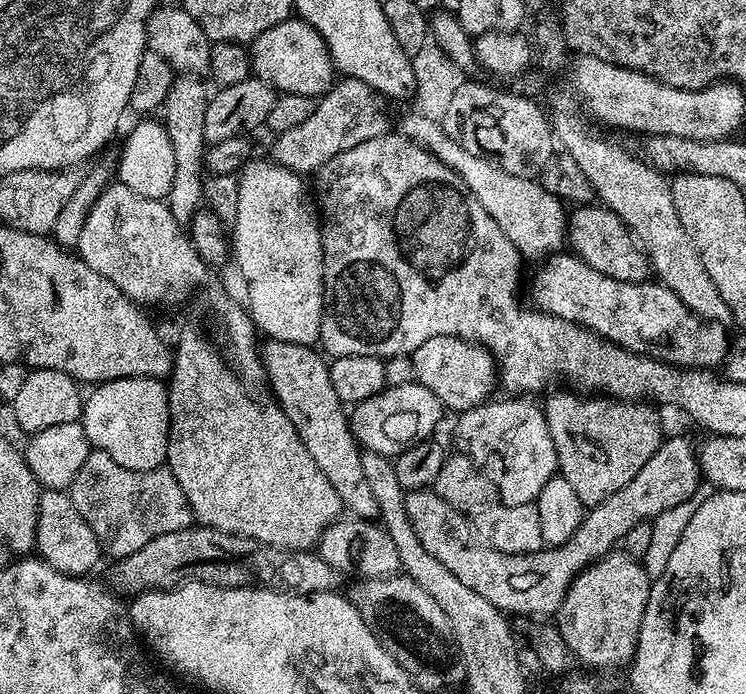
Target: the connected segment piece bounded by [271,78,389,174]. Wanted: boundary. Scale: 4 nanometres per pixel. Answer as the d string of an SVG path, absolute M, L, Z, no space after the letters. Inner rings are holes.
M337 79L332 89L315 101L313 112L304 122L273 139L276 141L272 144L271 159L297 174L319 172L326 162L330 162L330 158L338 158L338 154L354 150L354 146L362 146L362 142L370 142L370 138L378 138L389 131L380 113L380 104L381 97L366 82Z

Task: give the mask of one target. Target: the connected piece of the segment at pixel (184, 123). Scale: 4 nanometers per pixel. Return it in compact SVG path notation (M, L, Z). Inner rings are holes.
M177 75L170 86L170 94L166 94L166 102L162 109L162 123L166 134L170 134L170 146L174 146L174 182L170 186L166 203L170 214L181 226L190 223L194 214L200 211L204 200L203 176L206 172L204 123L206 106L210 99L209 85L207 83L204 85L204 82L203 79L194 76Z

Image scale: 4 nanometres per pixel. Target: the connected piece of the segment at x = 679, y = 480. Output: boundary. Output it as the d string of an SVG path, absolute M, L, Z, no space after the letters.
M672 436L669 440L667 437L646 461L646 466L642 466L642 470L638 470L638 474L634 474L634 478L630 478L630 482L626 482L622 490L610 494L606 502L593 504L587 509L584 521L563 546L545 546L530 554L506 554L494 550L484 543L477 533L476 536L472 533L472 524L463 511L451 508L433 490L420 488L417 492L408 492L404 497L404 505L406 514L410 516L410 526L414 526L414 534L418 534L418 542L422 542L426 554L434 554L434 558L438 558L438 562L442 562L442 566L446 566L446 570L450 570L450 574L458 578L458 582L470 586L474 594L486 598L490 606L494 606L502 613L511 614L513 617L514 615L551 617L560 611L568 587L572 585L579 572L613 551L623 541L626 533L633 526L638 526L638 522L651 522L658 514L693 499L697 495L695 492L699 484L702 484L702 473L697 445L695 443L692 445L684 436Z

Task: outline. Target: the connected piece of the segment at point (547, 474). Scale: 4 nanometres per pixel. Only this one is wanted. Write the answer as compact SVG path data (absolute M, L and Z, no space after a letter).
M504 398L508 400L489 399L477 408L459 413L456 419L456 440L472 463L492 480L496 487L499 503L506 506L531 504L542 494L542 486L557 475L556 451L554 438L550 438L550 426L546 426L544 409L539 403L531 404L528 398Z

